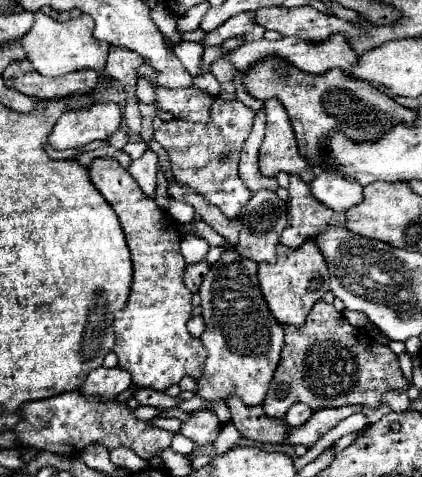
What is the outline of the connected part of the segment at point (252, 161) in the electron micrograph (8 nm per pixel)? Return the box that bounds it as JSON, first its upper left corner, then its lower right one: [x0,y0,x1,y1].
[240,110,278,192]

